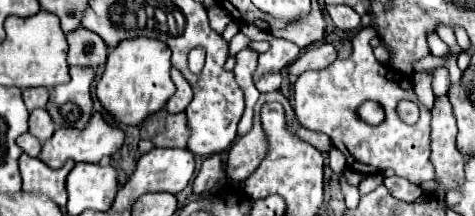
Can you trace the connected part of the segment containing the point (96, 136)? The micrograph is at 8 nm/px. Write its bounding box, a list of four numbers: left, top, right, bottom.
[40,113,124,169]

